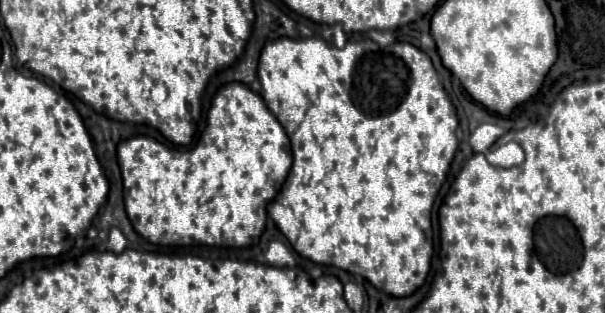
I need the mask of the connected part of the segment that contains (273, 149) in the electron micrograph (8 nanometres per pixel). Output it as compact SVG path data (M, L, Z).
M230 83L218 91L208 111L208 125L192 149L172 149L150 137L134 137L118 145L118 163L124 181L124 205L136 233L156 245L186 247L188 237L212 247L252 247L266 225L266 207L282 189L290 173L290 139L284 127L264 107L260 95L242 83Z

